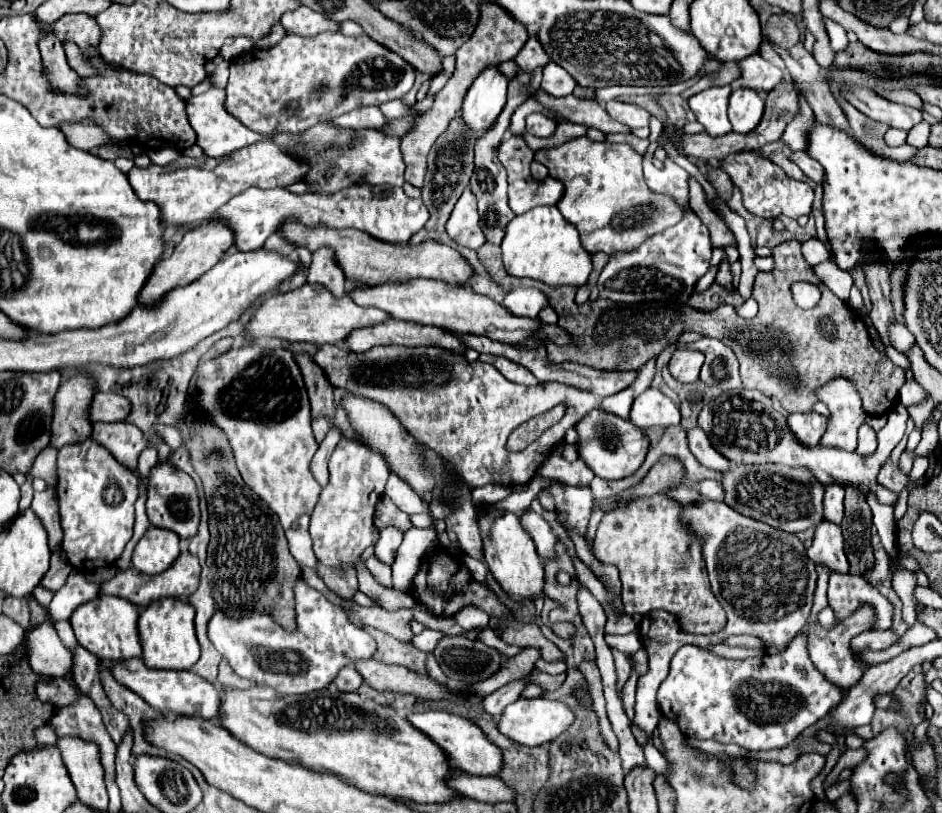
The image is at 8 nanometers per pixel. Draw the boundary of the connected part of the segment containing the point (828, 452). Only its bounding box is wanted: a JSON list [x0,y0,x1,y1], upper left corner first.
[699,391,907,507]

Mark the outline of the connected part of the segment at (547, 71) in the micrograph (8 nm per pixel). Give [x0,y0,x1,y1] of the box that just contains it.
[541,63,575,97]

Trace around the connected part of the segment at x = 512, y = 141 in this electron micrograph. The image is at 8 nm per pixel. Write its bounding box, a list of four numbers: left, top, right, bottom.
[499,133,563,215]

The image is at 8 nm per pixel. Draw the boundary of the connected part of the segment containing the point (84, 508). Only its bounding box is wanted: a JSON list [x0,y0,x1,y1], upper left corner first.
[57,439,139,571]

